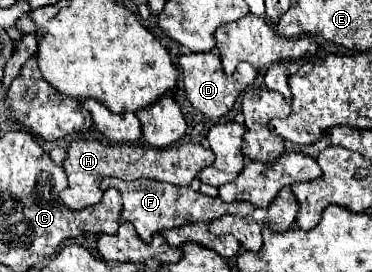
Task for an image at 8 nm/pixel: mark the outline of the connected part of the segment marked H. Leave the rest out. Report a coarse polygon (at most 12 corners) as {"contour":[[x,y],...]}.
{"contour":[[70,142],[60,198],[94,206],[106,176],[190,186],[214,162],[202,144]]}

